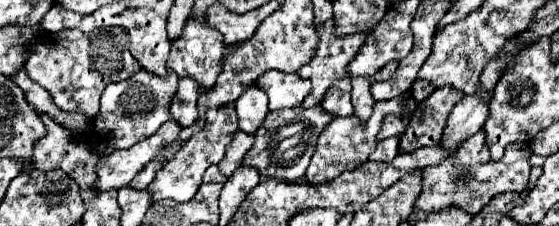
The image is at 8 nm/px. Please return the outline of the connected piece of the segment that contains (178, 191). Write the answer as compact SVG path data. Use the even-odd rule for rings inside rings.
M225 105L221 109L209 109L205 129L197 131L197 135L193 135L187 143L183 143L181 151L171 161L167 161L161 171L157 171L155 181L149 185L151 203L163 201L163 199L173 199L173 201L189 201L189 199L193 199L193 195L197 193L197 189L201 185L205 169L223 159L225 147L231 143L231 137L233 137L233 133L237 129L239 127L237 127L235 105Z

